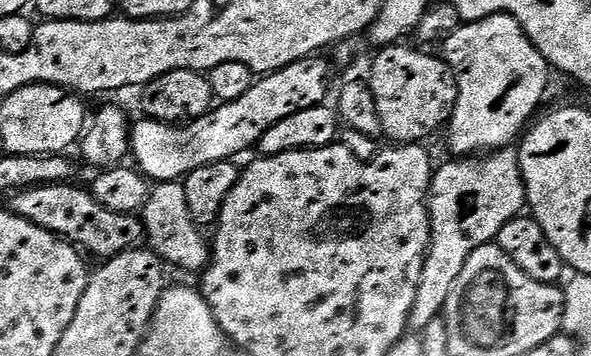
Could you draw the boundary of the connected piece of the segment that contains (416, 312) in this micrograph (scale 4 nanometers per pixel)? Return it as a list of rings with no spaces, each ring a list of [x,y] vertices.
[[[509,146],[499,149],[491,154],[481,155],[479,158],[452,158],[449,164],[444,164],[435,169],[432,173],[432,184],[428,188],[428,250],[424,253],[424,263],[420,265],[418,273],[418,283],[416,284],[416,297],[412,303],[411,314],[408,316],[408,328],[411,331],[420,332],[423,328],[428,328],[432,324],[432,319],[439,317],[443,313],[446,306],[446,298],[450,298],[450,290],[454,290],[454,282],[458,282],[458,274],[462,274],[462,266],[466,262],[466,258],[474,250],[478,250],[483,244],[490,244],[495,241],[497,234],[502,230],[502,226],[506,226],[506,222],[510,222],[518,215],[521,215],[526,208],[526,193],[524,190],[524,175],[520,169],[520,158],[515,147]]]

